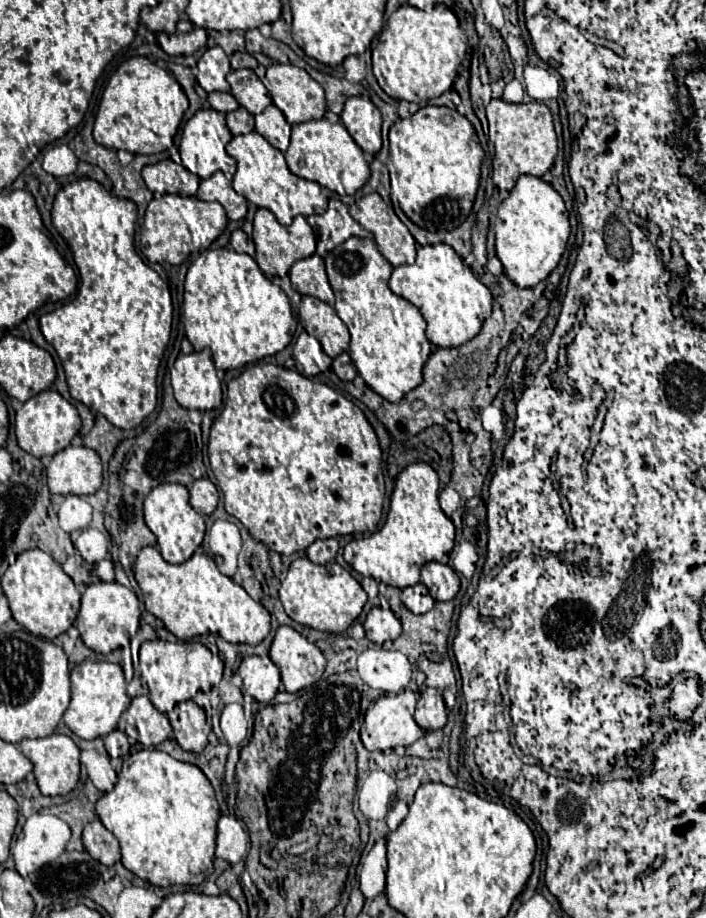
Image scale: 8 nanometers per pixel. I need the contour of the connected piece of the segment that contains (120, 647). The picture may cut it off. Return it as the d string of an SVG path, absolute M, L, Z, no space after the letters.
M95 582L89 584L81 596L81 610L75 620L75 626L87 648L97 654L109 654L115 650L116 659L123 668L125 680L130 682L134 675L130 638L140 627L141 610L139 600L133 590L125 588L119 582Z

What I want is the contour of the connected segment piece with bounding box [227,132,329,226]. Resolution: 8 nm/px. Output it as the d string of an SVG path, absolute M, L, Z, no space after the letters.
M249 132L233 136L233 140L227 144L227 154L231 154L237 160L237 172L233 176L235 192L245 196L251 204L259 208L271 210L283 226L289 226L297 214L311 216L311 214L323 214L327 210L329 198L325 190L317 182L295 176L287 168L285 156L275 146L271 146L261 134Z

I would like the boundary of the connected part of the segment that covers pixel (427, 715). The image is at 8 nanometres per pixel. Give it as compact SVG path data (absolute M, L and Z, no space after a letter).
M425 688L417 700L415 720L423 730L439 730L447 724L447 706L437 688Z

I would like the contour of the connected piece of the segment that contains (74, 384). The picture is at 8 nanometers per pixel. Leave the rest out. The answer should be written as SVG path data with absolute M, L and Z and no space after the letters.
M79 178L75 182L69 182L67 186L63 186L57 196L55 196L55 202L53 202L53 210L51 210L51 216L53 216L53 224L55 228L59 230L59 234L67 240L71 252L73 252L73 258L75 258L75 264L79 268L79 278L81 278L81 286L75 294L73 300L69 300L67 304L63 304L61 308L53 310L53 312L47 312L41 316L41 332L43 336L47 338L47 342L55 348L59 360L61 360L61 366L65 370L65 378L67 378L67 384L69 384L69 392L75 400L83 402L85 406L91 408L91 412L99 412L103 414L113 426L117 428L123 428L123 430L131 430L135 428L137 424L141 424L141 420L145 416L149 416L157 406L157 371L159 368L159 362L161 362L161 356L165 352L167 342L169 342L169 334L171 334L171 318L173 318L173 306L171 306L171 292L169 286L161 280L161 276L149 268L141 256L136 250L135 242L133 242L133 236L135 236L136 222L138 219L137 206L133 200L127 200L127 198L117 198L113 196L109 190L105 190L105 186L101 186L97 180L91 180L91 178Z

